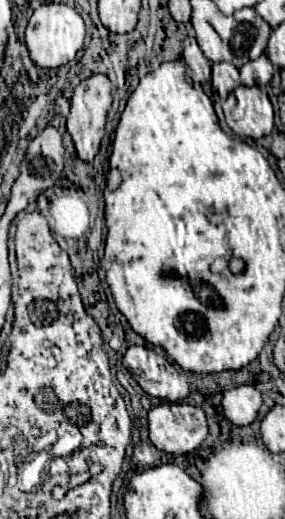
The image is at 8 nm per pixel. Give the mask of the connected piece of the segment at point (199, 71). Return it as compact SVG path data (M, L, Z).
M188 36L184 40L184 60L186 60L188 68L190 68L190 78L192 78L192 82L196 86L202 86L202 84L210 82L210 68L212 68L212 64L202 54L196 38L192 38L192 36Z

